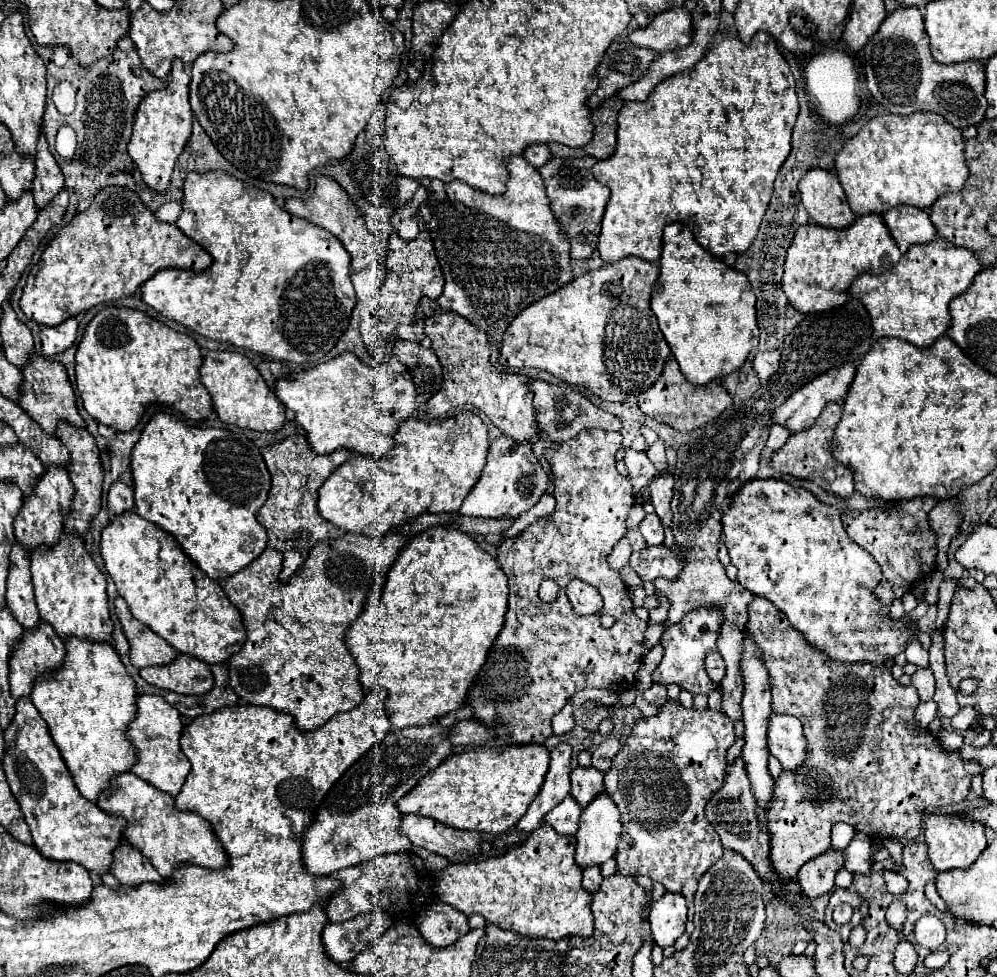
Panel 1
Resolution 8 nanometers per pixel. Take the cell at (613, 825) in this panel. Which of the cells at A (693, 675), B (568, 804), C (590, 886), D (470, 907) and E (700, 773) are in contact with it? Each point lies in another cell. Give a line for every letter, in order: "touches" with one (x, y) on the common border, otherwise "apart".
A: apart
B: touches (578, 822)
C: touches (591, 866)
D: touches (574, 855)
E: touches (620, 819)

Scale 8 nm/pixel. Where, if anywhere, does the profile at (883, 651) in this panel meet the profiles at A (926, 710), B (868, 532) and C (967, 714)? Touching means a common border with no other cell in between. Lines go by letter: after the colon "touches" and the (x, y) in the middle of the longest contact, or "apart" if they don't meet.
A: apart
B: touches (873, 557)
C: apart

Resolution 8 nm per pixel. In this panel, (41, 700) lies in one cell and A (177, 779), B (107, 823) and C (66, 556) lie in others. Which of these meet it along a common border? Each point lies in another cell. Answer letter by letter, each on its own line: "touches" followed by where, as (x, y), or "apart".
A: touches (127, 734)
B: touches (60, 753)
C: touches (88, 639)

